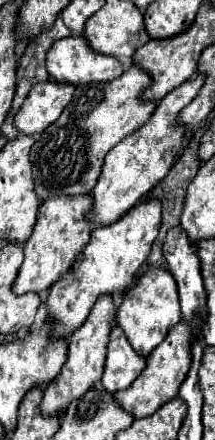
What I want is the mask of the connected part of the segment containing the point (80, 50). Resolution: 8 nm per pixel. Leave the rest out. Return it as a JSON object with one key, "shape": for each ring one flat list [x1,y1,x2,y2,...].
{"shape":[[65,37,59,39,51,45,51,49,47,51,47,73,53,81,57,83,69,83,69,85,85,85,85,83,105,83,105,81,113,81,123,73,123,65,119,59,115,57,107,57,101,53,93,53,89,49,89,43,85,37]]}

